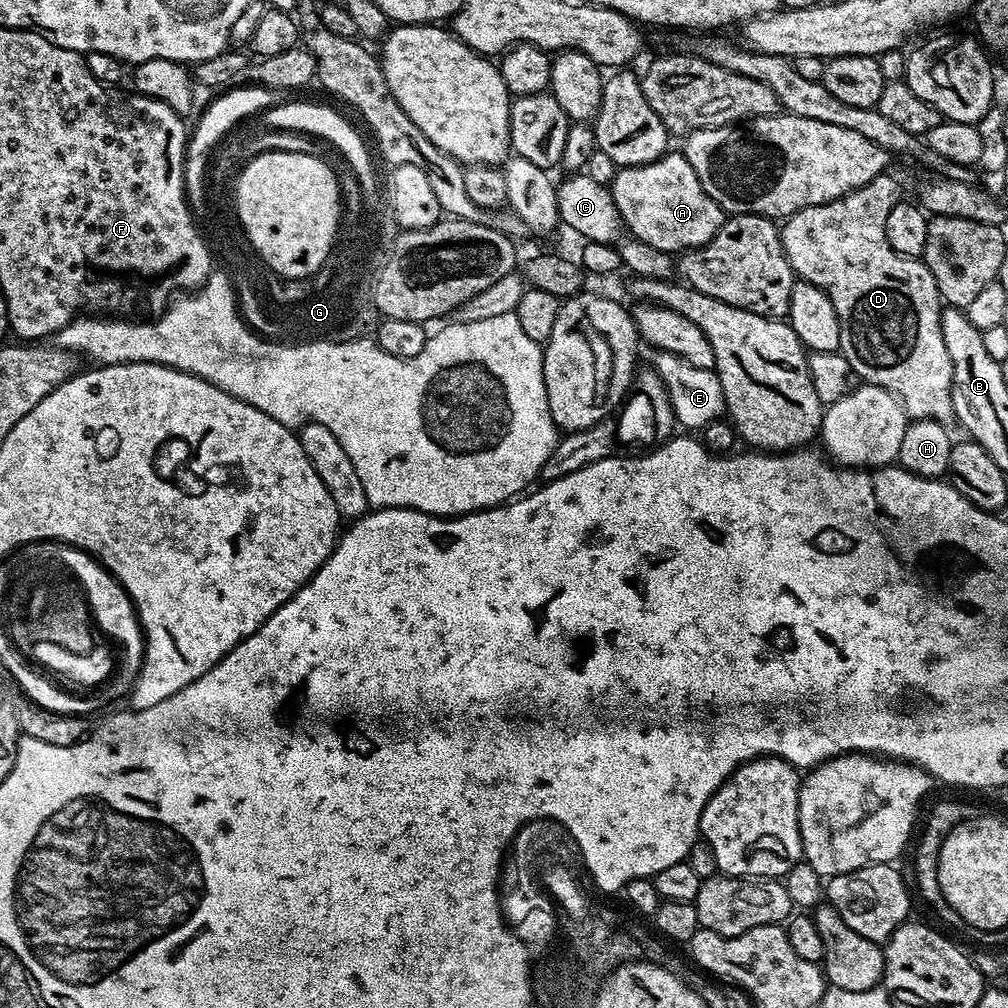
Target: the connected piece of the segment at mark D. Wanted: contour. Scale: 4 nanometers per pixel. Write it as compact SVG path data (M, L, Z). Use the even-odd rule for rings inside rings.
M892 174L879 176L842 198L803 208L787 217L780 228L780 241L793 273L818 286L834 302L840 323L839 352L857 377L896 396L912 420L937 420L948 426L956 411L952 401L952 363L940 325L940 291L923 259L898 254L886 242L886 218L901 200L900 184Z

